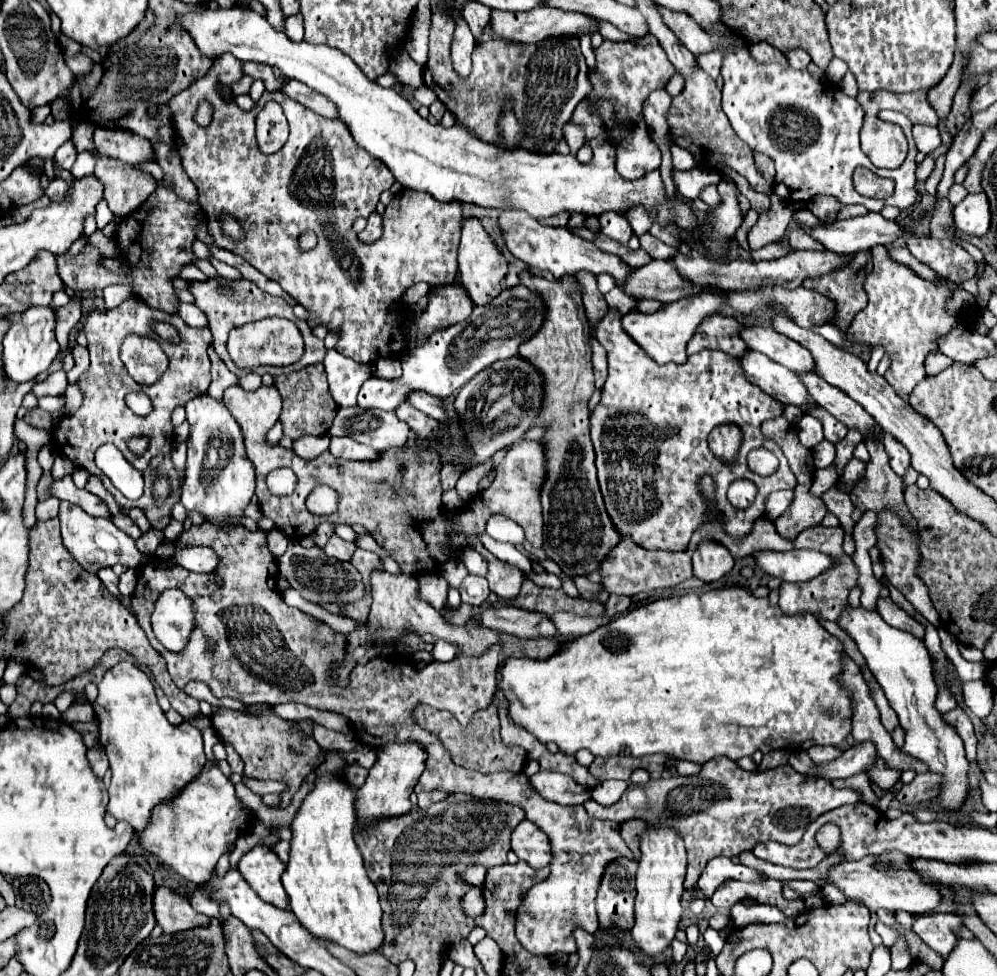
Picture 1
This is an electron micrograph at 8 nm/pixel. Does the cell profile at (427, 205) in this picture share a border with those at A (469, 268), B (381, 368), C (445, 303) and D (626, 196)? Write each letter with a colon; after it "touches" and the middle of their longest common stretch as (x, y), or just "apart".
A: touches (458, 248)
B: touches (385, 357)
C: touches (442, 283)
D: touches (365, 149)

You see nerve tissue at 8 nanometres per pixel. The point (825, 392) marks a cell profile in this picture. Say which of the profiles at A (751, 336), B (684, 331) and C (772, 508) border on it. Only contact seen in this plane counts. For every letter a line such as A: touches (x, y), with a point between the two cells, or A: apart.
A: touches (804, 370)
B: apart
C: apart

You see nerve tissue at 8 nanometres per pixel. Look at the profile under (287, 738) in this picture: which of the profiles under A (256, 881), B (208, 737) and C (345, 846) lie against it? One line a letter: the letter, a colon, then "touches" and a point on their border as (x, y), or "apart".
A: apart
B: touches (215, 733)
C: touches (318, 762)

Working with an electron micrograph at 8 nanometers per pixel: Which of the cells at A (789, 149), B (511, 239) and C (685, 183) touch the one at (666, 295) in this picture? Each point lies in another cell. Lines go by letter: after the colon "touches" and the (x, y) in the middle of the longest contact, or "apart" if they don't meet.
A: apart
B: touches (625, 277)
C: apart

